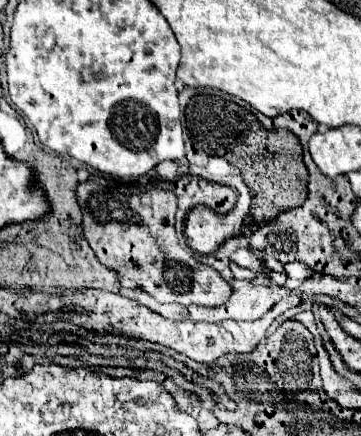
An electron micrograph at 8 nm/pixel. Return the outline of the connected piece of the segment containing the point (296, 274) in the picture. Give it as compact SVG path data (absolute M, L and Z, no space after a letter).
M299 262L283 264L283 270L285 270L285 274L287 274L287 282L285 282L285 286L291 288L291 290L293 290L295 286L299 286L307 276L313 274L313 270L309 270L305 264L299 264Z

